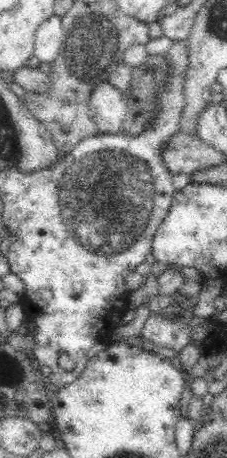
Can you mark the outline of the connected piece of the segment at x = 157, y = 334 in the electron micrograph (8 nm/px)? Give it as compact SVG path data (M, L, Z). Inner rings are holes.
M152 315L143 324L140 336L156 343L158 348L171 348L176 352L190 342L190 327L184 321L166 319L164 315Z

